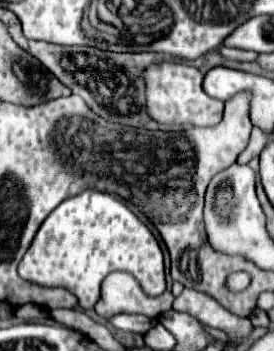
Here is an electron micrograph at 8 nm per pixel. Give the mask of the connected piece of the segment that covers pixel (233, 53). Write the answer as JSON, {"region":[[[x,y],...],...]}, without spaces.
{"region":[[[220,46],[218,50],[220,50],[220,54],[224,54],[224,56],[230,58],[230,60],[256,60],[256,58],[258,58],[256,52],[244,52],[244,50],[238,50],[238,48]]]}

